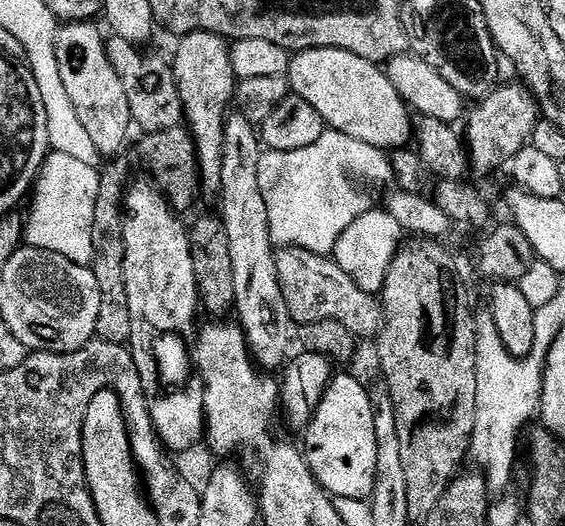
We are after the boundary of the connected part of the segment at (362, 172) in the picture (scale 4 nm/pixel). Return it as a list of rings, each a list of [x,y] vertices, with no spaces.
[[[333,131],[322,133],[320,139],[312,143],[312,147],[300,147],[300,151],[263,152],[258,164],[258,174],[260,195],[268,211],[270,240],[278,247],[293,247],[323,255],[333,254],[340,235],[348,231],[348,227],[352,227],[352,223],[356,223],[360,215],[372,208],[372,201],[366,198],[365,191],[358,184],[367,181],[370,185],[390,185],[395,180],[389,156],[383,150]]]

